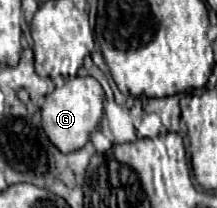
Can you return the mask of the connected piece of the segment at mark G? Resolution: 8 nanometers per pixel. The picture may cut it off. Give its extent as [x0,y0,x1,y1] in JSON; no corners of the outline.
[41,76,103,154]

